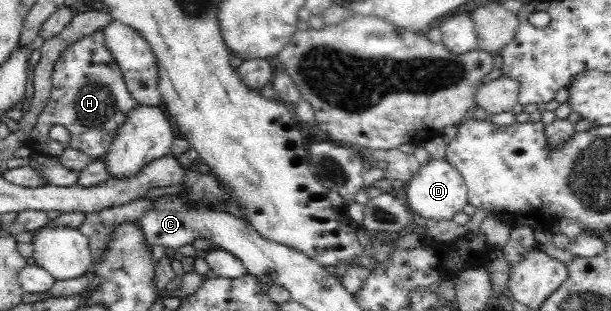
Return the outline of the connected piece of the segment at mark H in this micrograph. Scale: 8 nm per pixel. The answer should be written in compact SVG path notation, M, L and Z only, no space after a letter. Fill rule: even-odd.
M103 29L83 37L76 43L67 46L64 51L61 51L60 57L57 59L53 69L51 85L49 99L39 116L35 129L33 129L27 141L28 147L33 152L57 157L64 148L61 143L51 141L49 130L54 125L63 125L71 136L69 147L79 149L79 151L83 151L85 155L89 155L93 159L103 159L104 155L110 150L113 141L117 138L119 127L127 119L129 111L135 107L134 98L125 85L121 69L105 46L105 32L103 32Z

